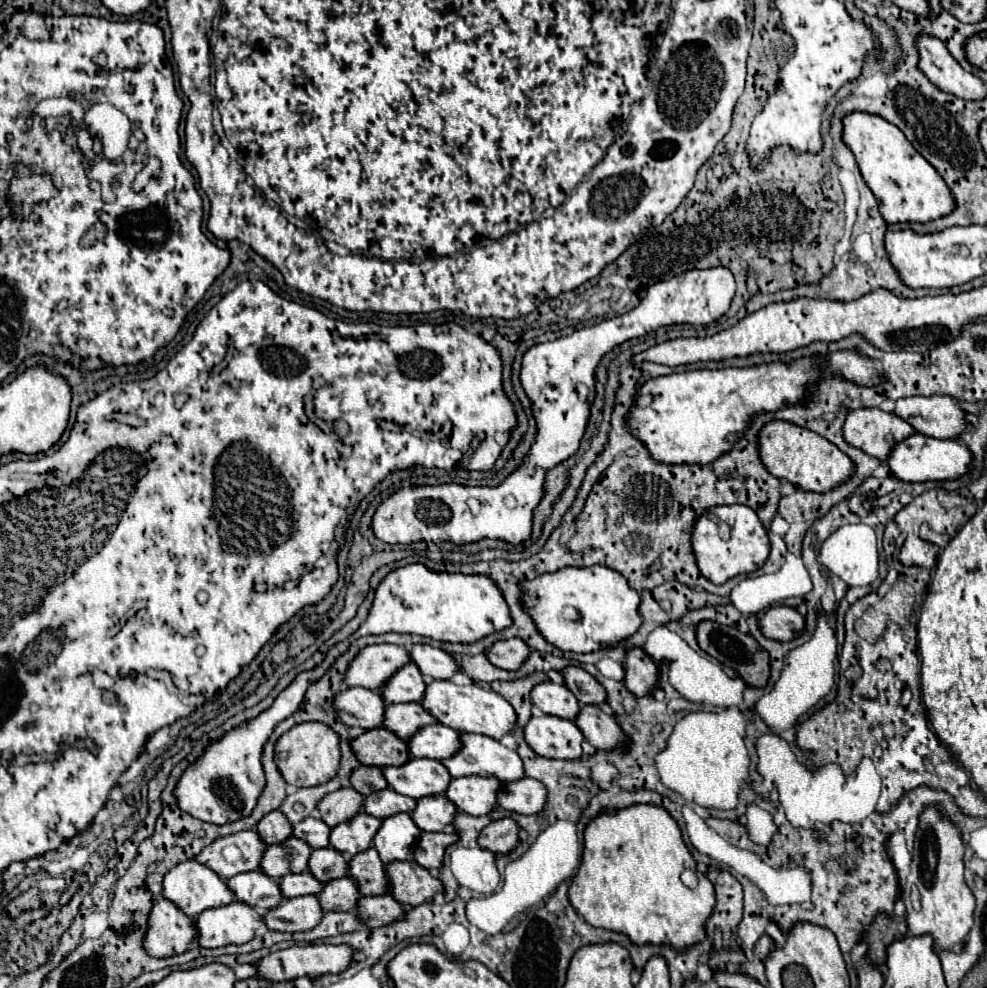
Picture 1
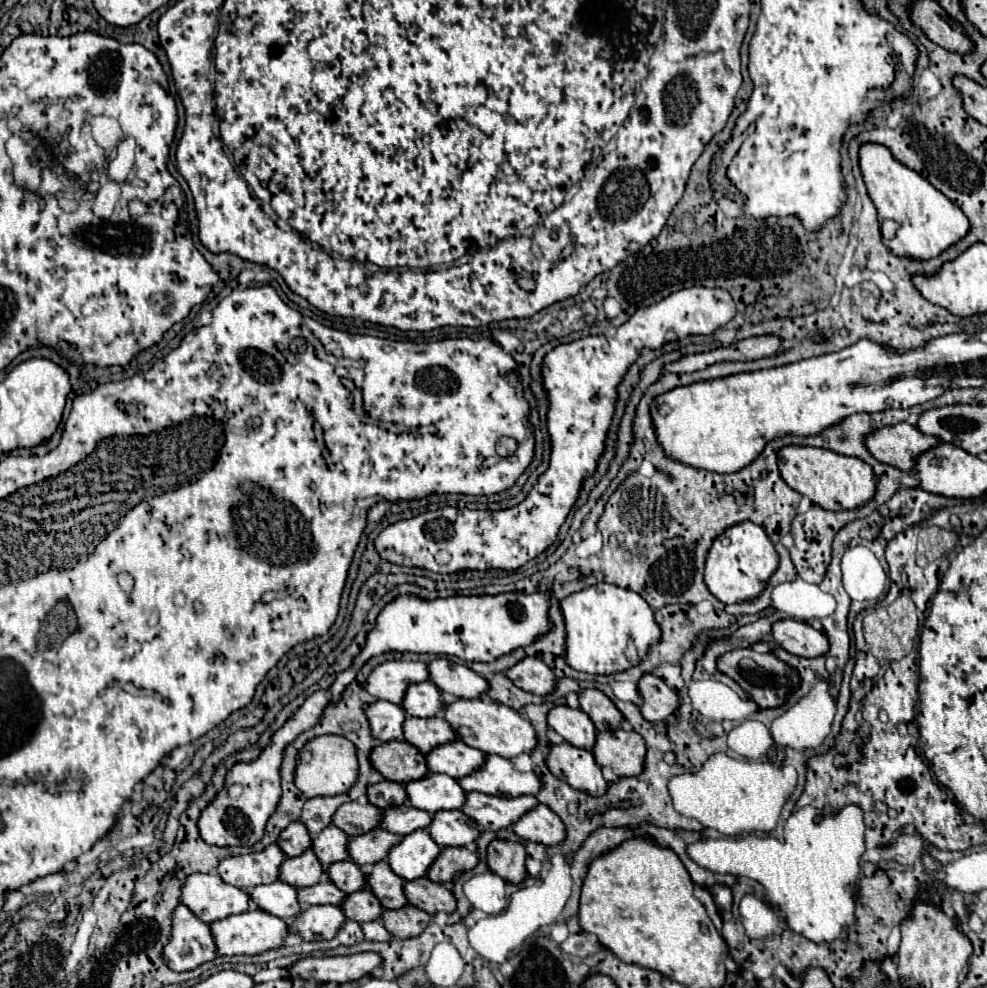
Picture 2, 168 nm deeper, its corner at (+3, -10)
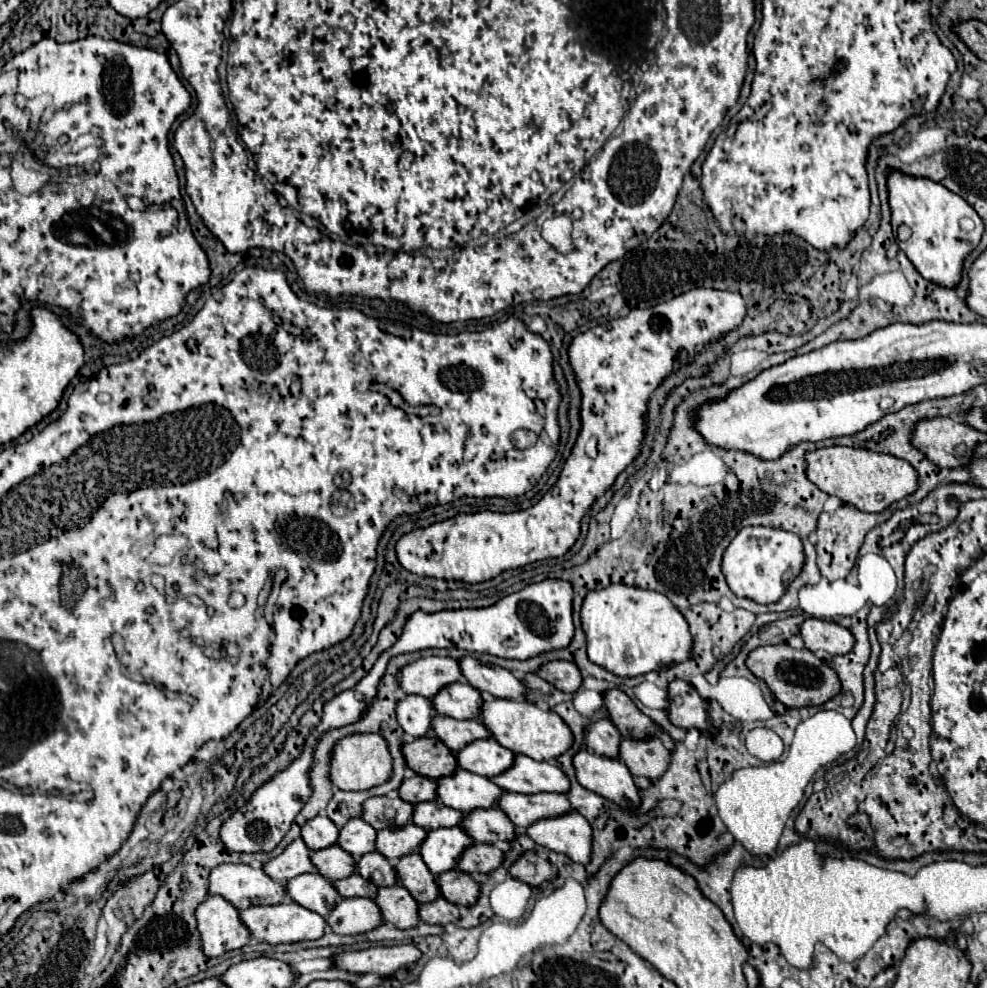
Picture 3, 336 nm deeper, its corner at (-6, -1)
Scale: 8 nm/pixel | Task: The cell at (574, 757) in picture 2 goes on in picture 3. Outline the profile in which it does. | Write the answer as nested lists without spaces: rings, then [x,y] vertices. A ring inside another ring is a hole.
[[[581,750],[573,758],[573,764],[581,786],[619,804],[621,808],[639,808],[639,788],[635,786],[629,768],[621,760],[595,756],[589,750]]]

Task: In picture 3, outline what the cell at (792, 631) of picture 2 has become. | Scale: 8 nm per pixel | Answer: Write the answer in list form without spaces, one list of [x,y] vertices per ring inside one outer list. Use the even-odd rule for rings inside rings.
[[[807,618],[801,624],[799,634],[805,642],[805,648],[811,652],[829,652],[835,656],[847,654],[855,646],[855,638],[847,628],[819,618]]]

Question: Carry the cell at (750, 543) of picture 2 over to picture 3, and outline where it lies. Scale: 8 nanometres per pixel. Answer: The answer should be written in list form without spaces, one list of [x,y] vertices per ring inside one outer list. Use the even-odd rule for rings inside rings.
[[[747,526],[743,528],[729,548],[723,554],[723,574],[739,598],[749,598],[759,604],[773,604],[777,602],[783,592],[787,592],[787,584],[799,576],[803,570],[803,544],[801,538],[793,532],[779,530],[779,528],[765,528],[765,526]]]

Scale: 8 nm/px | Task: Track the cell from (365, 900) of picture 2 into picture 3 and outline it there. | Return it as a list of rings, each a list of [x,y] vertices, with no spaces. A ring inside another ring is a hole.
[[[399,884],[389,888],[379,888],[375,902],[381,908],[385,922],[395,924],[401,930],[409,930],[419,924],[419,904],[407,892],[407,888]]]

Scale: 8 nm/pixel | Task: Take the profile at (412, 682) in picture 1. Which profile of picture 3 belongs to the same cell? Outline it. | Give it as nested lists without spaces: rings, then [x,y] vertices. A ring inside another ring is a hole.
[[[453,682],[445,686],[435,698],[433,708],[439,714],[457,718],[457,720],[473,720],[481,716],[481,692],[467,682]]]

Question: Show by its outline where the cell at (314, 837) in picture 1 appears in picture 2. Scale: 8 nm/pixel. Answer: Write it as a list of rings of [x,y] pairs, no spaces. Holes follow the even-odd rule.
[[[328,825],[326,829],[322,829],[322,833],[312,837],[312,851],[316,853],[322,865],[332,865],[336,861],[348,859],[346,843],[348,843],[348,835],[338,827]]]

